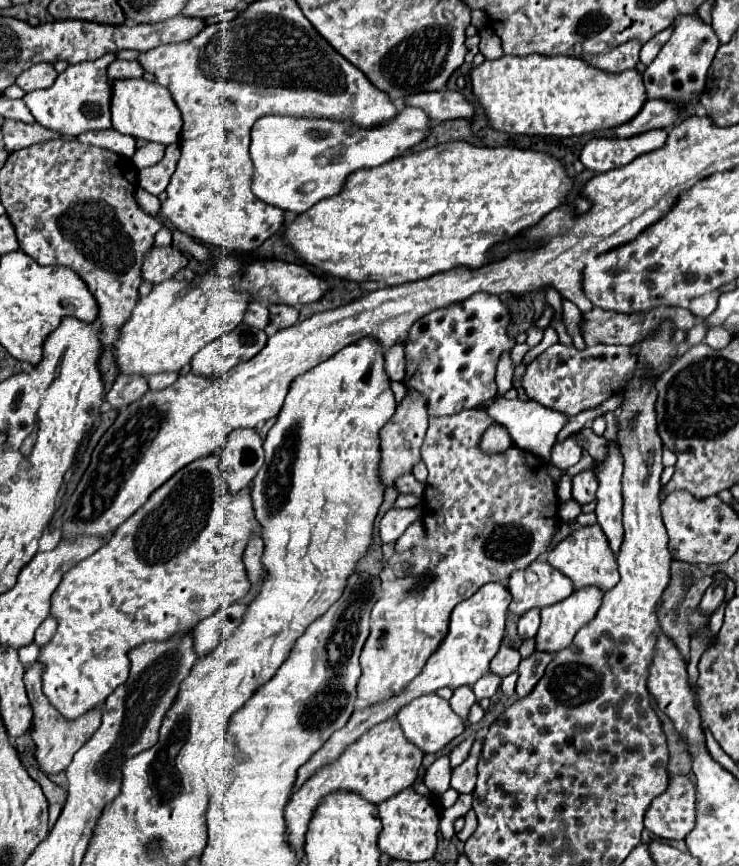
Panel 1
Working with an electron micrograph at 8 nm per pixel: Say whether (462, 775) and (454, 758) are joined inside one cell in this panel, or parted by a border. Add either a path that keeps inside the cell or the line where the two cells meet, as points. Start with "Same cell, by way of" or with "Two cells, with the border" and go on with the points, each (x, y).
Two cells, with the border (452, 769), (457, 768), (457, 766), (460, 766), (467, 760), (473, 744), (480, 737)

